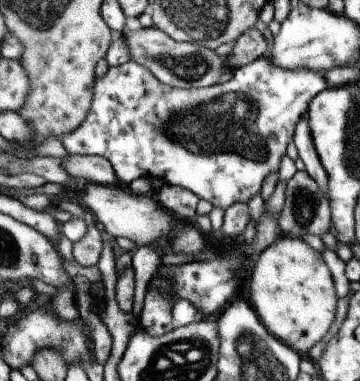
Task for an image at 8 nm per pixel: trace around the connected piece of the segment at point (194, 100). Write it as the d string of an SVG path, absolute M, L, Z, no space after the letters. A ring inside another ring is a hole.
M261 25L261 32L264 37L268 39L268 51L264 53L264 56L251 64L246 64L244 67L238 68L234 71L232 79L224 82L220 85L215 85L208 88L175 88L166 85L163 81L160 81L152 71L146 69L145 65L138 65L134 61L126 62L124 65L118 67L111 67L104 74L101 79L96 79L96 85L94 88L94 101L92 101L92 111L88 113L86 121L80 125L80 129L72 131L72 133L66 133L60 140L63 147L67 150L68 154L96 154L106 157L110 163L114 166L118 181L122 183L124 188L128 188L135 179L140 177L159 179L166 184L172 184L174 186L182 186L190 191L199 195L202 199L209 201L213 207L219 207L226 211L230 209L232 205L236 203L247 203L257 193L260 193L262 189L262 183L264 179L268 177L268 174L276 172L280 169L280 161L282 156L286 156L286 147L290 141L294 142L296 137L296 127L298 123L302 121L302 117L309 112L310 104L319 93L322 93L328 88L328 81L324 77L324 72L312 71L312 69L296 69L296 71L290 71L290 69L282 69L282 67L276 67L272 63L272 57L270 56L270 48L274 41L274 35L268 29L268 25Z

